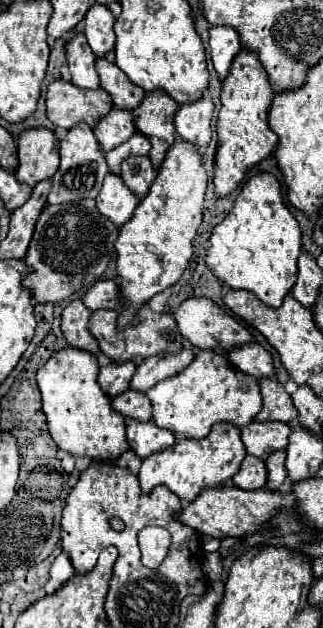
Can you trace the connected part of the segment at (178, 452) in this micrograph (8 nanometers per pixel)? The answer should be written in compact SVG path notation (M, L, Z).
M217 422L211 432L201 438L181 438L175 440L173 446L159 450L147 458L143 458L143 464L139 468L139 482L141 492L147 494L155 486L163 484L171 492L175 492L183 502L191 502L201 488L215 488L231 480L231 476L239 470L239 464L247 456L245 444L241 442L241 428L231 422Z

